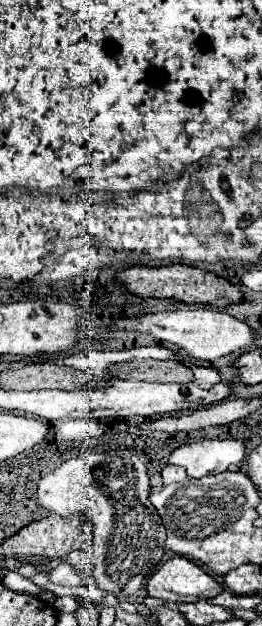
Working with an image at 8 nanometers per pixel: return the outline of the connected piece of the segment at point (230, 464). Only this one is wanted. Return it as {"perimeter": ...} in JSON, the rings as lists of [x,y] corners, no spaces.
{"perimeter":[[[199,440],[183,444],[171,452],[169,464],[183,466],[187,476],[203,478],[235,468],[245,458],[245,444],[241,440]]]}

